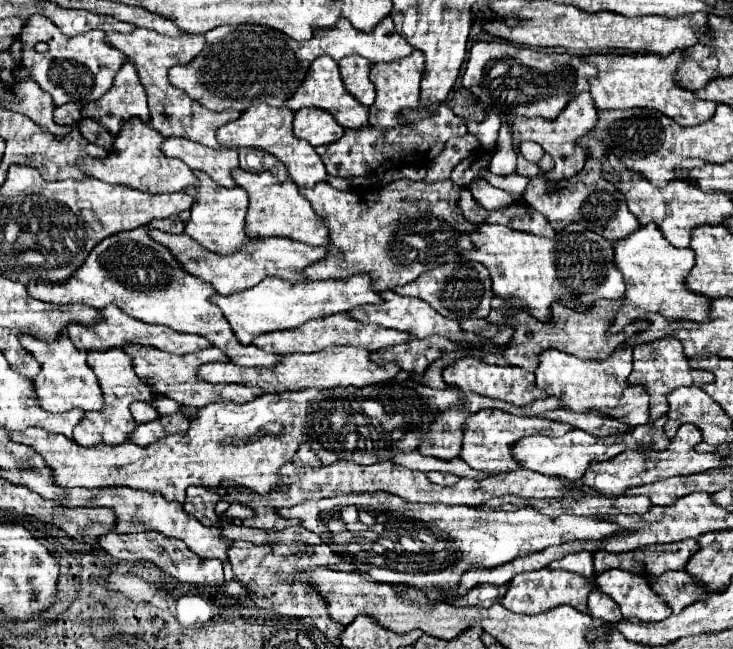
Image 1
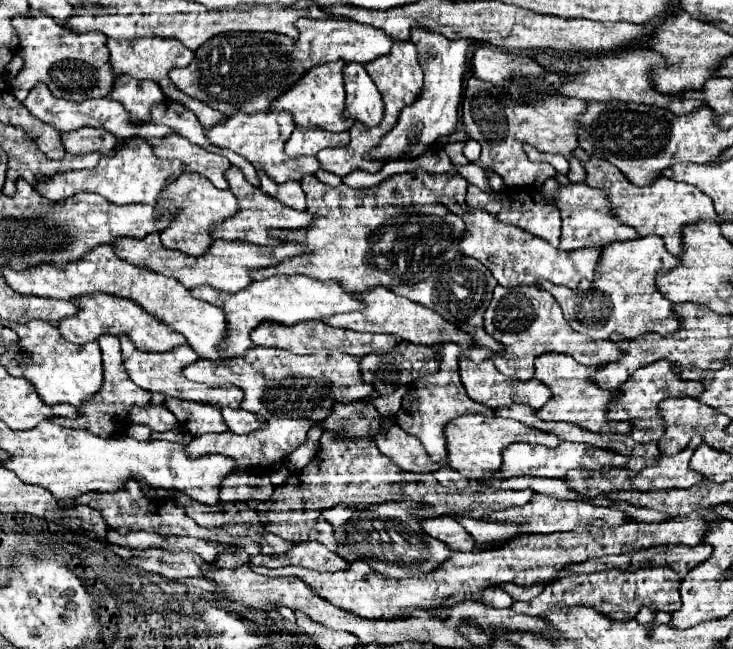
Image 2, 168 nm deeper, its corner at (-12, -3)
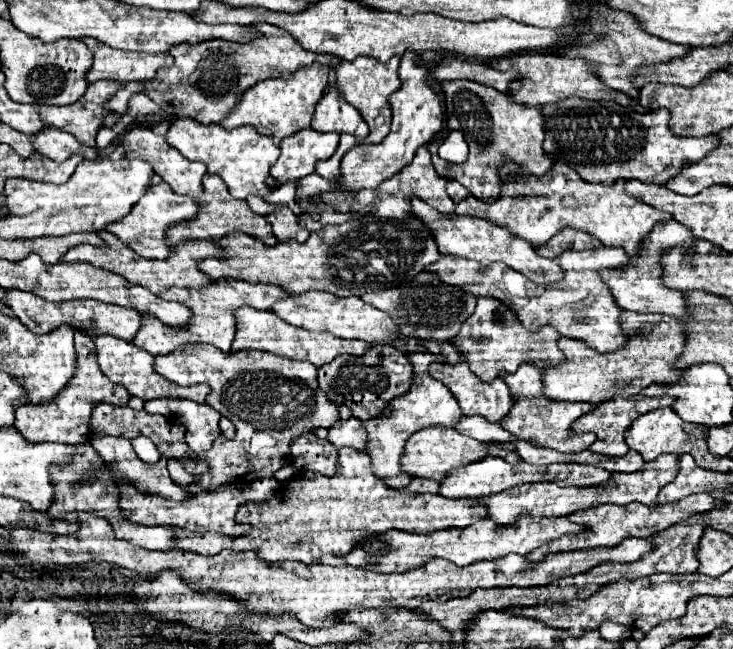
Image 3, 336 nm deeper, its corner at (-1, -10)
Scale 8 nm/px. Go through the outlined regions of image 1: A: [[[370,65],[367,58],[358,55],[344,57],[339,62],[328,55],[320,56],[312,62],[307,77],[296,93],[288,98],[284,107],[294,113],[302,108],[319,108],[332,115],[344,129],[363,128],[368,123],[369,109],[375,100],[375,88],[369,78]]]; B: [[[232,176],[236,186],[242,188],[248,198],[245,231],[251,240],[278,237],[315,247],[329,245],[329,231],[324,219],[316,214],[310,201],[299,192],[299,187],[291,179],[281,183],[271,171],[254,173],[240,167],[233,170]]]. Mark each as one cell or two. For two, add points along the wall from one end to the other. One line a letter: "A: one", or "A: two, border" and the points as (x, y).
A: two, border (338, 62), (339, 78), (344, 87), (359, 103), (368, 109)
B: one

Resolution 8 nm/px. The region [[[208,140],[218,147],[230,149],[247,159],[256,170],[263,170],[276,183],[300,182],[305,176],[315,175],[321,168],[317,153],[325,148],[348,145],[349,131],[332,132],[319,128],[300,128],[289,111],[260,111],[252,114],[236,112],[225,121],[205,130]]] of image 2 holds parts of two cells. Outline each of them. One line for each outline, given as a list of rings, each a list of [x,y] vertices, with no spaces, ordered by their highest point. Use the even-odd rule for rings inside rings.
[[[260,111],[252,114],[236,112],[225,121],[205,130],[208,140],[218,147],[230,149],[247,159],[256,170],[263,170],[276,183],[285,181],[300,182],[305,176],[315,175],[321,168],[317,156],[301,155],[292,157],[285,151],[285,145],[296,129],[294,117],[289,111]]]
[[[296,126],[285,145],[285,151],[292,157],[317,156],[321,149],[344,147],[349,141],[349,131],[332,132],[332,130]]]

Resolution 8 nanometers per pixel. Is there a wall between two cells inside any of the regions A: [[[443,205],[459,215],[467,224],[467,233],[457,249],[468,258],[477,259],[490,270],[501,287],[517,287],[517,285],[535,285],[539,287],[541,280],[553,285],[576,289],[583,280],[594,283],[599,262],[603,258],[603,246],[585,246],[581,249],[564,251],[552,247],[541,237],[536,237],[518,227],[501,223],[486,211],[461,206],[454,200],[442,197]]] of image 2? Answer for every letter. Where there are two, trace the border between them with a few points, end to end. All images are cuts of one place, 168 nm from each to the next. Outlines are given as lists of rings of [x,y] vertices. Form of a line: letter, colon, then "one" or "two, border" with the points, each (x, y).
A: one

